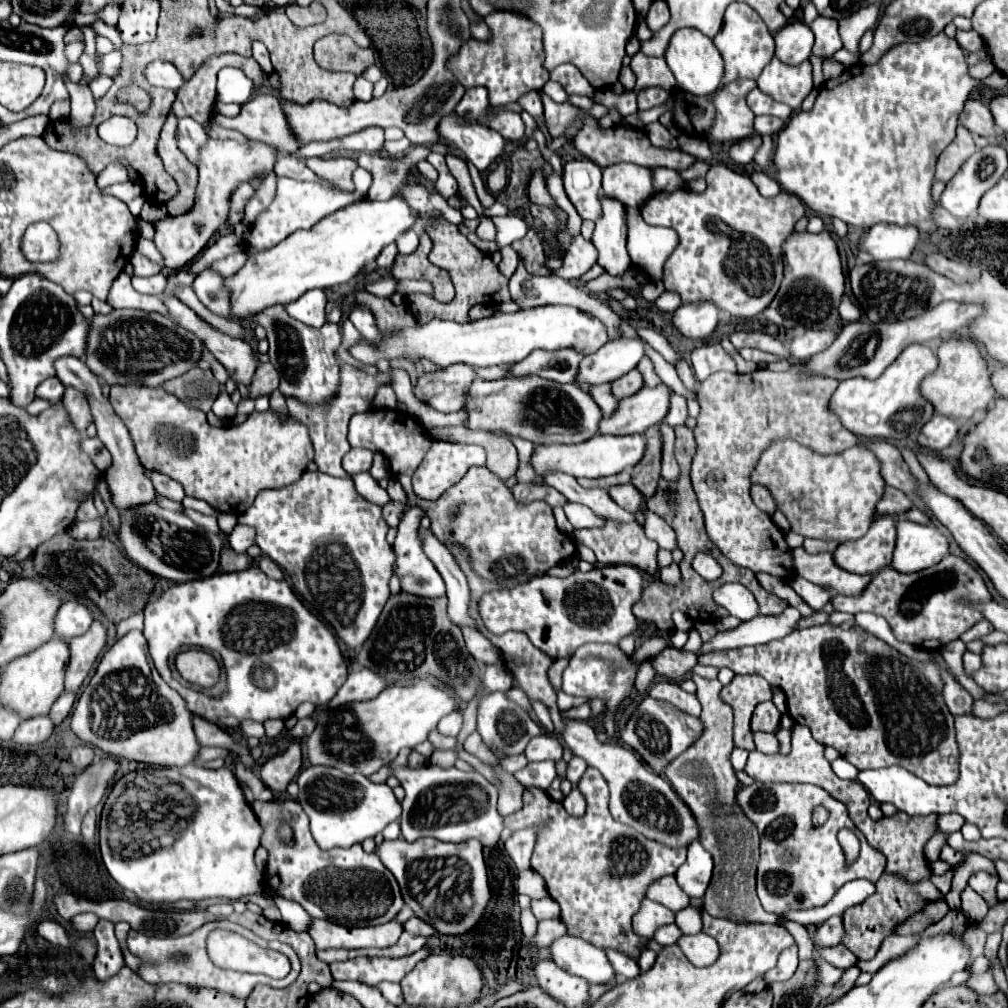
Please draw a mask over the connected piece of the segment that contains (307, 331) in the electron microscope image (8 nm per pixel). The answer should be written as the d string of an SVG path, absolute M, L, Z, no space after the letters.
M282 304L264 308L262 312L254 314L250 320L256 326L262 326L268 334L268 342L270 342L268 356L270 356L270 362L280 372L280 390L282 390L282 394L284 396L296 396L298 400L302 400L306 404L324 404L324 402L328 402L330 394L334 394L334 386L338 386L338 364L336 364L334 356L326 356L326 346L322 346L322 332L294 320Z

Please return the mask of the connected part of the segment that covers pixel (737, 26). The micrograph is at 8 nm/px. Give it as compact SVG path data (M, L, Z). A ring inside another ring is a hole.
M734 2L726 8L724 14L724 26L714 36L714 44L718 46L722 58L724 58L724 82L732 82L738 78L752 78L756 80L764 66L772 60L774 56L774 38L766 30L766 24L758 14L748 4Z

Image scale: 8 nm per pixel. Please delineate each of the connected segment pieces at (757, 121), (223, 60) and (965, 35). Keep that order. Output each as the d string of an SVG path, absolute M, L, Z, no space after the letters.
M756 116L754 118L754 130L756 134L774 134L782 128L782 120L780 118L770 118L770 116Z
M220 54L208 58L176 96L174 102L176 116L192 116L198 122L208 120L216 102L216 74L224 66L236 66L244 70L244 74L252 78L256 86L264 84L266 74L262 72L262 68L254 58L244 58L238 54Z
M958 30L956 32L956 40L958 40L958 44L960 44L960 48L964 50L964 52L978 52L978 50L982 50L982 46L984 46L984 42L982 42L982 38L978 36L978 32L976 30L970 30L970 32L964 32L964 30Z

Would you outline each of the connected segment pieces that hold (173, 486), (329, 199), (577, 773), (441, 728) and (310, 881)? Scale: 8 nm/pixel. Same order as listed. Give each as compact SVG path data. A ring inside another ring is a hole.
M146 470L146 474L150 474L150 478L152 478L152 482L154 482L154 488L156 488L160 494L164 494L166 498L170 498L170 500L174 500L174 502L182 502L182 498L184 498L184 488L182 488L176 480L172 480L172 478L168 478L168 476L160 474L160 472L148 472L148 470Z
M278 178L278 188L276 188L276 196L274 196L272 204L264 212L260 212L258 218L254 220L254 224L250 226L250 232L246 236L248 250L246 252L242 250L224 260L218 260L212 264L212 268L216 268L222 276L230 278L246 264L246 260L252 252L262 252L262 250L276 246L278 242L288 238L296 230L312 230L322 218L326 218L328 214L334 214L336 210L340 210L356 200L358 200L358 194L352 194L352 192L346 192L346 190L340 190L334 186L326 186L320 182L298 182L292 178Z
M574 756L574 758L568 762L568 766L566 766L566 780L570 780L572 784L576 784L576 782L582 778L582 774L584 774L586 768L588 768L588 764L582 762L582 758Z
M458 712L448 714L438 722L438 732L444 736L458 736L460 728L462 728L462 716Z
M284 800L282 806L272 802L272 818L260 820L264 834L262 846L268 848L268 868L264 874L266 890L274 892L274 872L278 874L276 890L294 902L298 902L312 918L330 920L340 926L376 926L386 924L396 918L402 910L404 900L398 882L392 878L390 870L372 852L364 852L360 844L350 848L322 850L310 834L308 816L296 800ZM278 820L286 820L294 830L294 840L290 844L278 842Z

